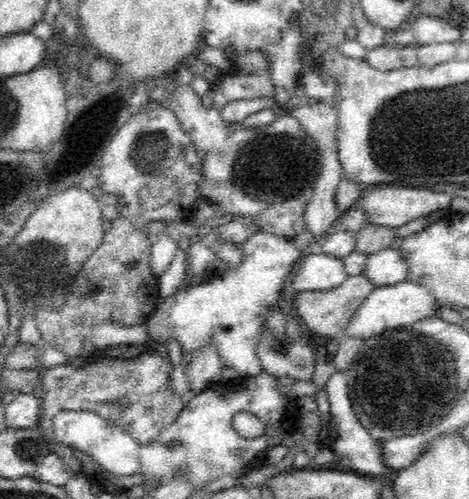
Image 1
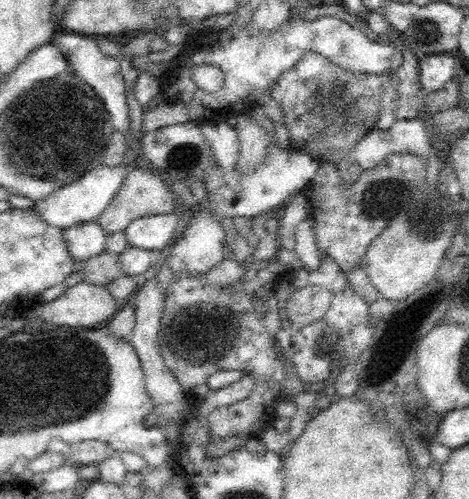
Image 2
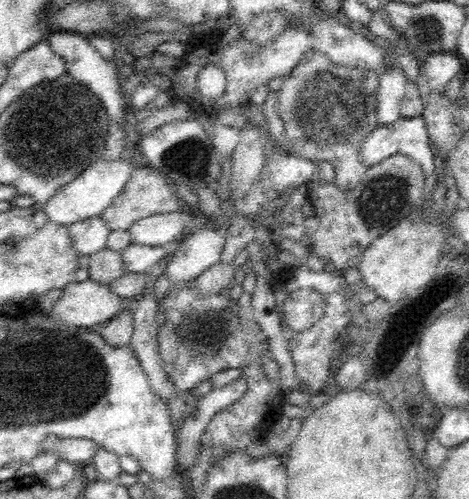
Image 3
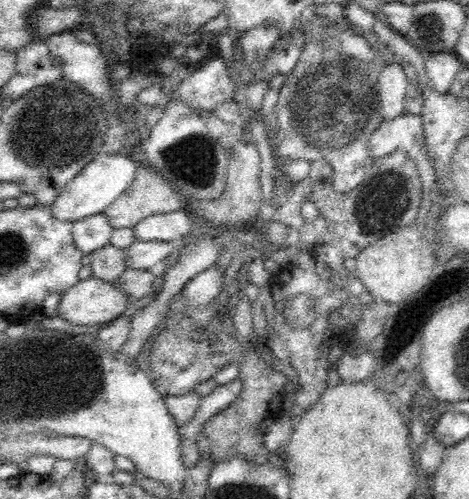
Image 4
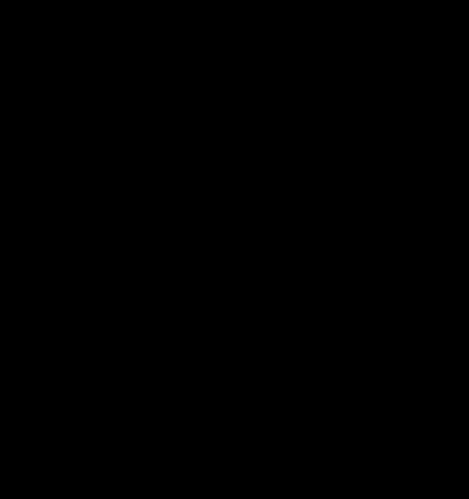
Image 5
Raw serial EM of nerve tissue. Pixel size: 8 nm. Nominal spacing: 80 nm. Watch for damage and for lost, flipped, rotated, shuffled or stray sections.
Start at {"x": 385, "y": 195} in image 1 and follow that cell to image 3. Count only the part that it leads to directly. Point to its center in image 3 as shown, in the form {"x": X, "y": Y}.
{"x": 87, "y": 303}

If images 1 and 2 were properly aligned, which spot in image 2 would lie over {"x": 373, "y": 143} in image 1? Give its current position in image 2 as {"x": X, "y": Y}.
{"x": 105, "y": 367}

